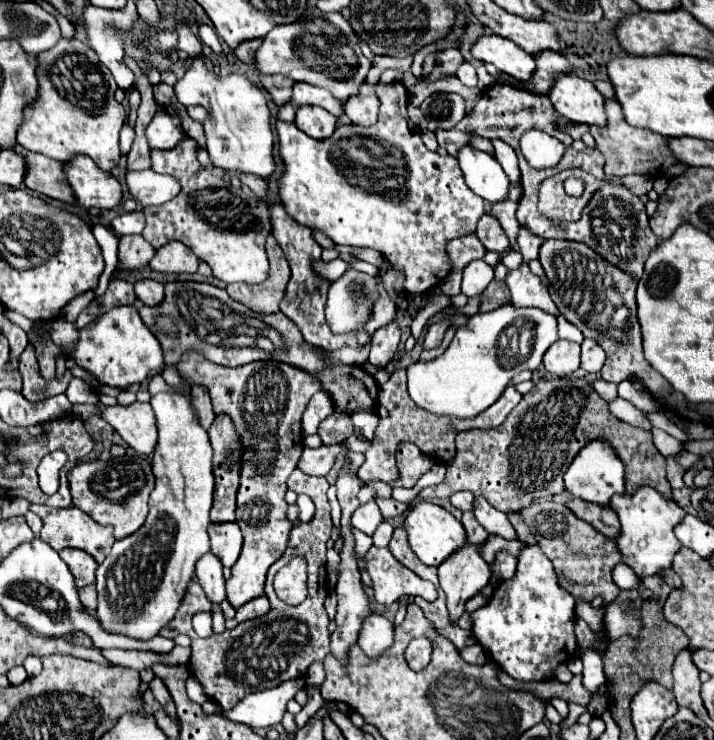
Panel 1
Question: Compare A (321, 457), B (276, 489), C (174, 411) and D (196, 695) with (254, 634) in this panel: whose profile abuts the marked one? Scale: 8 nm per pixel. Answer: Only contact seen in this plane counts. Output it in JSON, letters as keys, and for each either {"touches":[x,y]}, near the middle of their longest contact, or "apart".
{"A":{"touches":[309,474]},"B":{"touches":[277,559]},"C":{"touches":[178,609]},"D":{"touches":[201,685]}}

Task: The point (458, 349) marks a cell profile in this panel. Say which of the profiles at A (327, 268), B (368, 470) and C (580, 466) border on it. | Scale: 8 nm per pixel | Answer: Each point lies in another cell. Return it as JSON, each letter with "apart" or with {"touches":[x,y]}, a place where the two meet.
{"A":"apart","B":{"touches":[446,415]},"C":"apart"}

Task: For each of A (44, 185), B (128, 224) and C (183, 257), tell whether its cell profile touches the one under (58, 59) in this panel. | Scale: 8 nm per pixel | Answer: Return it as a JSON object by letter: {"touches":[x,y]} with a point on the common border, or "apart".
{"A":{"touches":[37,152]},"B":"apart","C":"apart"}

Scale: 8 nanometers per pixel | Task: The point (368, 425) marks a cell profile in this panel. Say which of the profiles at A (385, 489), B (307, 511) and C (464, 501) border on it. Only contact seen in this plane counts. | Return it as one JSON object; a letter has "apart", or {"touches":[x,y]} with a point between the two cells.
{"A":"apart","B":"apart","C":"apart"}

